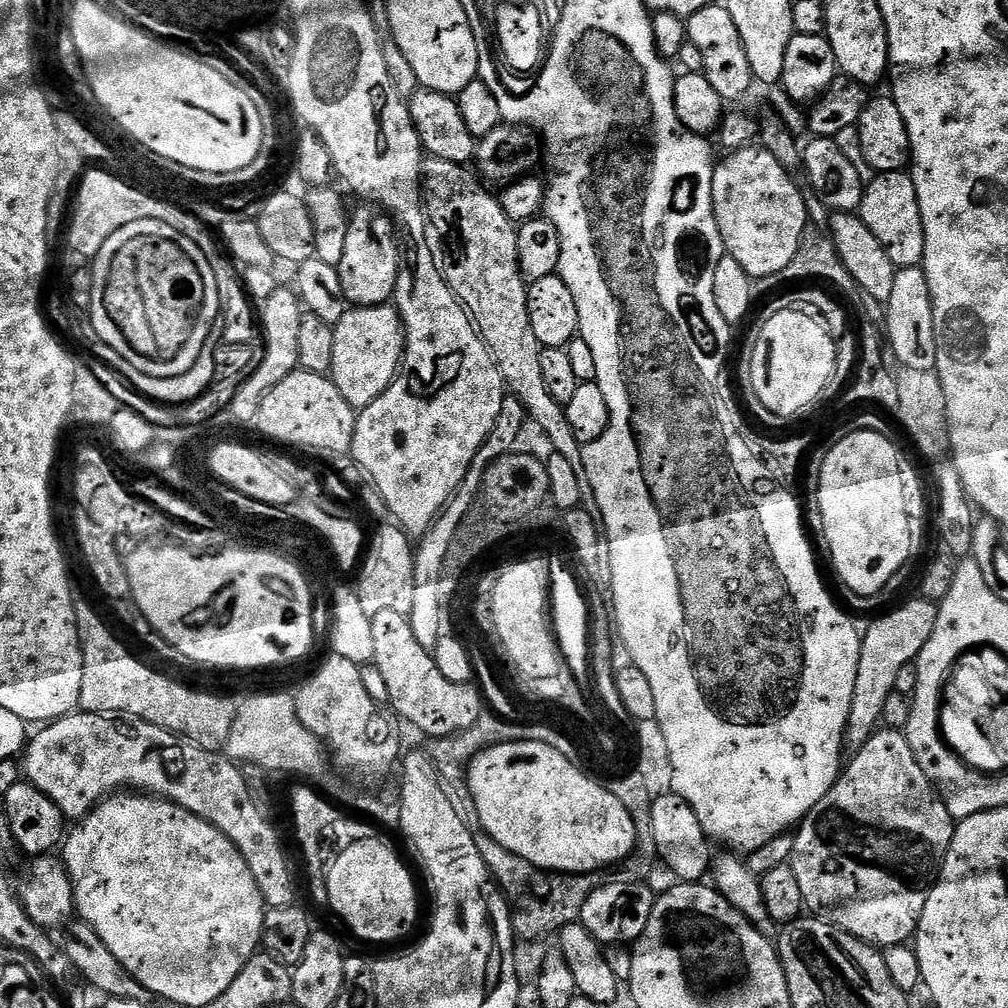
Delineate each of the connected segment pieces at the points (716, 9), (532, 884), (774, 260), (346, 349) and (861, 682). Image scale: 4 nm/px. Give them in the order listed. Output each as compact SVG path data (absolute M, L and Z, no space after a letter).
M722 4L703 7L702 10L687 17L685 28L688 32L688 41L700 49L703 73L714 90L717 90L726 102L742 99L751 84L754 84L754 77L749 59L746 58L744 47L741 45L741 34L734 23L734 18L730 17L728 8Z
M479 841L478 846L482 862L486 862L493 880L514 909L512 931L521 941L555 937L560 929L579 921L582 906L586 906L586 898L590 898L595 890L592 880L584 880L580 874L547 872L544 868L533 868L530 862L526 862L526 858L518 858L518 854L510 854L506 846L498 847L492 841Z
M745 146L729 151L724 157L725 160L721 164L719 161L712 170L712 201L725 253L732 256L734 262L738 262L738 266L742 266L742 270L746 270L753 281L786 270L786 266L794 262L798 246L804 240L810 224L806 202L798 186L781 163L764 147Z
M355 306L347 309L340 316L340 321L334 324L334 356L330 379L336 383L342 398L350 407L357 410L370 406L389 386L392 379L400 370L404 358L404 325L400 323L400 313L392 306L378 308L358 308Z
M915 598L909 604L896 608L876 620L863 633L858 658L858 679L854 681L854 702L850 706L846 748L849 753L856 753L871 736L881 727L880 719L884 716L884 707L888 699L893 699L898 670L902 666L913 663L920 655L922 646L934 634L936 625L937 605L931 600Z

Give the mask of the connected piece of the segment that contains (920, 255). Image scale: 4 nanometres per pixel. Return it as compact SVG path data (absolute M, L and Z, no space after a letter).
M907 171L881 172L866 185L858 215L870 226L874 238L882 242L882 250L898 268L915 268L924 259L924 227L918 210L918 194Z

